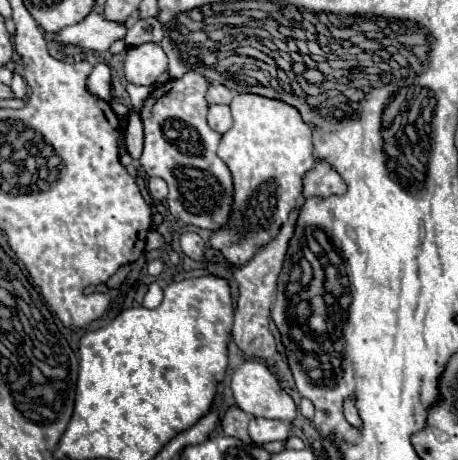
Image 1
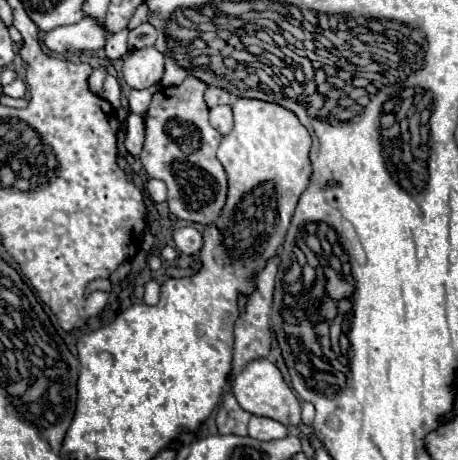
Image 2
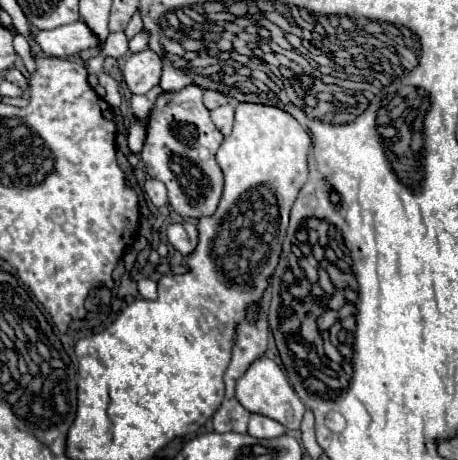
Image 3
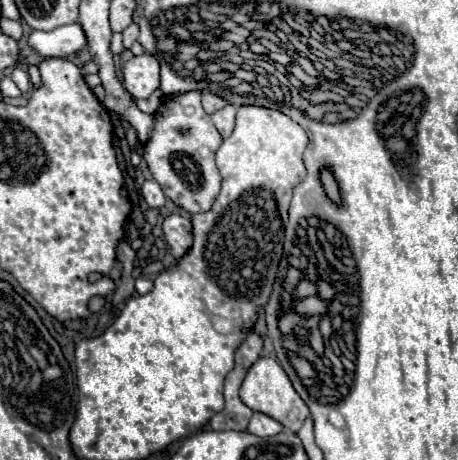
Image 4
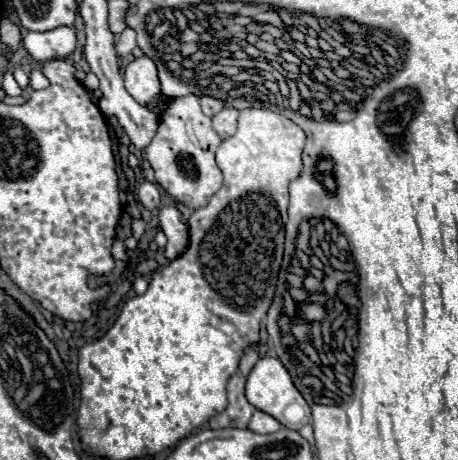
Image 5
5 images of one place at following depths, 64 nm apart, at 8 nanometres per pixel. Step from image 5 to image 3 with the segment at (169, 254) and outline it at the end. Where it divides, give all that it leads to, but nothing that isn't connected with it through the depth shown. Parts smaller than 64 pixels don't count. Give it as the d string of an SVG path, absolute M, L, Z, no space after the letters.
M186 220L182 224L170 224L168 230L168 240L170 244L184 256L190 256L196 250L196 242L198 242L198 228L194 222Z

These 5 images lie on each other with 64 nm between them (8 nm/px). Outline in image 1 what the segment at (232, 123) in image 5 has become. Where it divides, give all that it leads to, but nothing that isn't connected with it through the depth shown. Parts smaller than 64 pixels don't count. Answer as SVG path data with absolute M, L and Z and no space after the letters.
M212 104L210 112L208 112L208 124L212 130L224 134L230 130L232 126L232 114L228 106L220 106L220 104Z

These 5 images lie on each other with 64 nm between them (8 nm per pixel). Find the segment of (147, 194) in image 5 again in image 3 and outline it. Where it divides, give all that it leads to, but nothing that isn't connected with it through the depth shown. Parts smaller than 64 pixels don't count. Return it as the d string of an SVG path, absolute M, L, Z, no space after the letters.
M148 178L146 184L144 184L144 192L148 194L148 198L154 206L164 206L166 204L166 186L160 180Z

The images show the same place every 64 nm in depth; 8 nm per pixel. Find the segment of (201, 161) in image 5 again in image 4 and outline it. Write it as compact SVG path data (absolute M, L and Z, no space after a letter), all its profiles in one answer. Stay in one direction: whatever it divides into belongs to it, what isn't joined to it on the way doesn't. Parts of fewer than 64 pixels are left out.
M190 90L176 96L164 96L154 114L152 140L144 144L142 156L152 172L154 180L160 182L164 194L188 214L208 212L220 192L220 172L214 162L214 154L222 144L222 136L204 112L200 104L200 92Z

